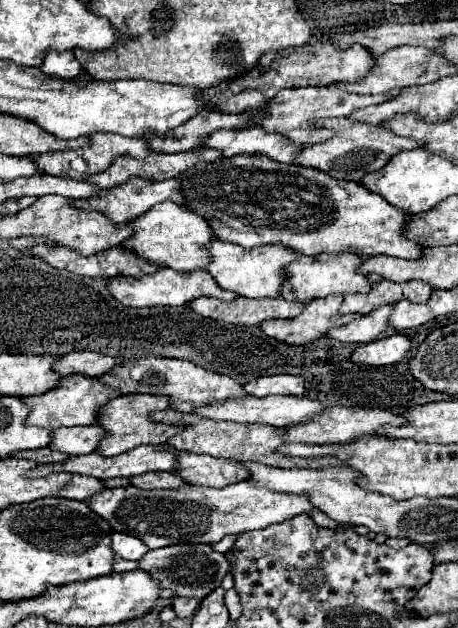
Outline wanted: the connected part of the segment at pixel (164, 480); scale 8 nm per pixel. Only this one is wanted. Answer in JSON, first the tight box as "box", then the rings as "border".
{"box":[128,471,186,489],"border":[[[150,471],[144,475],[134,475],[134,477],[128,477],[128,481],[130,485],[140,489],[174,489],[174,487],[186,485],[182,483],[182,479],[178,479],[178,475],[166,473],[166,471]]]}

